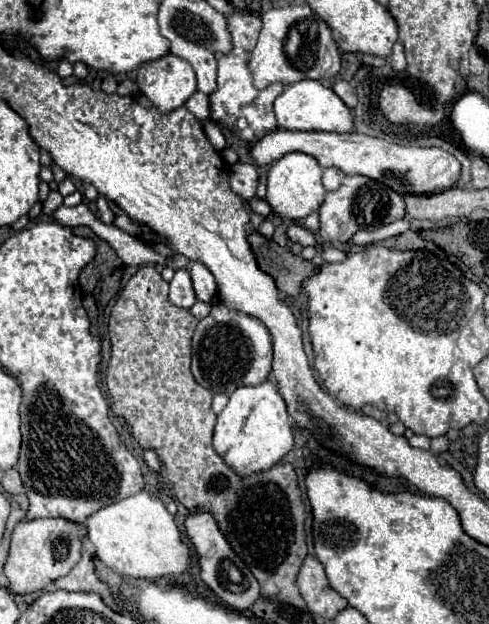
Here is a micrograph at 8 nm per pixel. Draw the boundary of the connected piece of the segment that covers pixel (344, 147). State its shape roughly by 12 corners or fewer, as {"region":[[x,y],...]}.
{"region":[[276,128],[248,144],[256,166],[304,152],[398,194],[452,188],[460,162],[442,148],[358,132]]}

